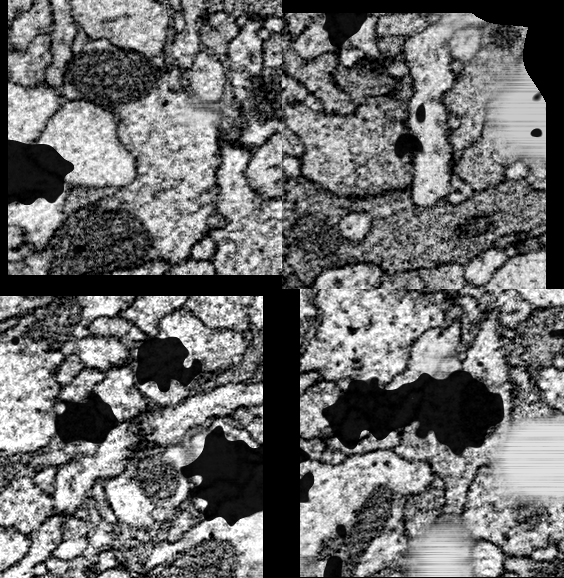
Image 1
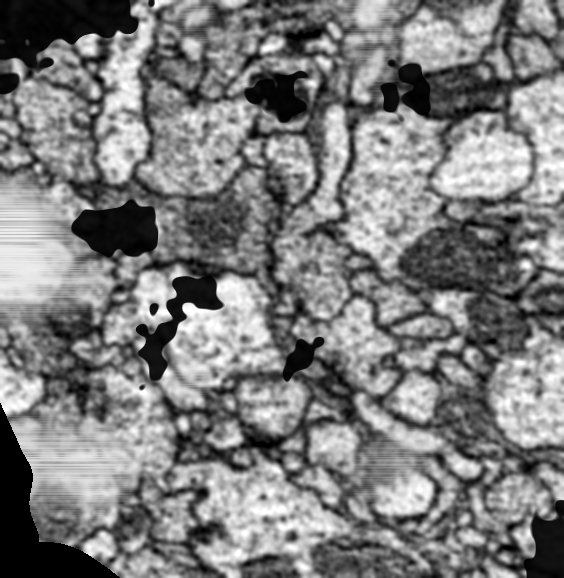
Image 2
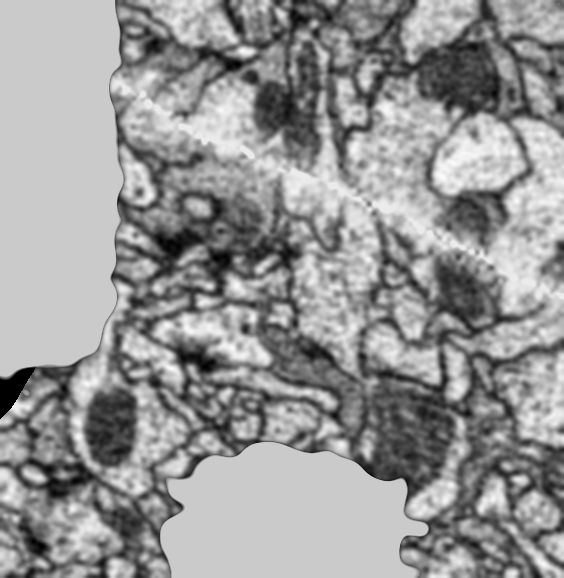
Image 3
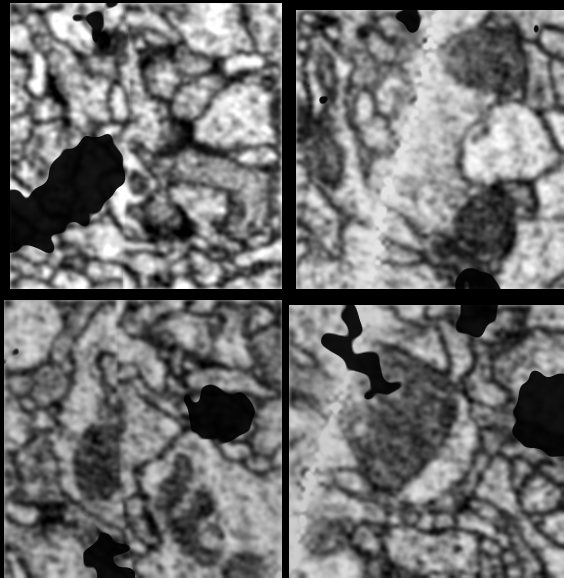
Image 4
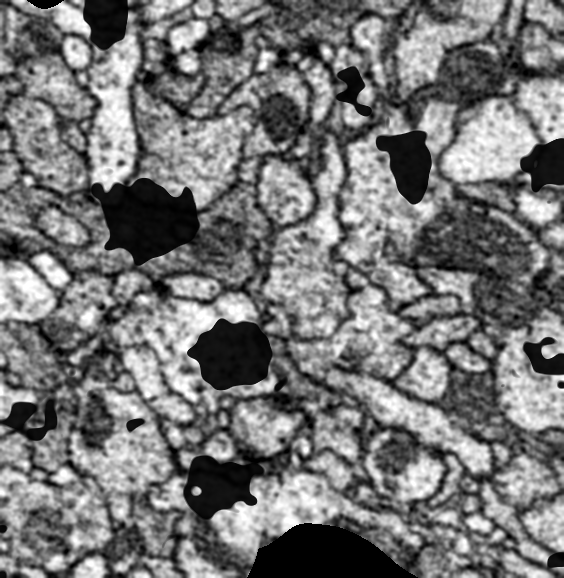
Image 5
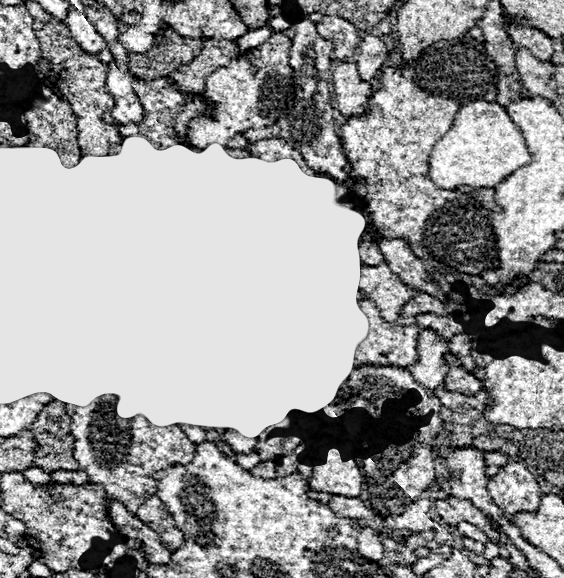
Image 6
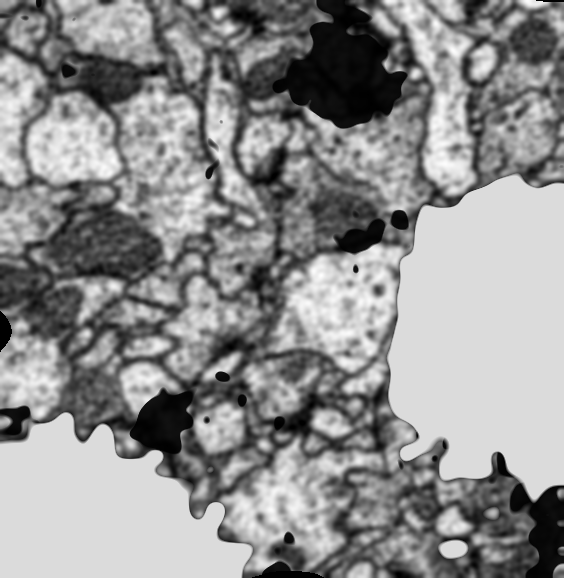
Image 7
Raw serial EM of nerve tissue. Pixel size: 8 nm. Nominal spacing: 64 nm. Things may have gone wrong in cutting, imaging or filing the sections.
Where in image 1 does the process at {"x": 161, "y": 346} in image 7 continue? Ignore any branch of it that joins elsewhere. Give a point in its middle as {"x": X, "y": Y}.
{"x": 106, "y": 352}

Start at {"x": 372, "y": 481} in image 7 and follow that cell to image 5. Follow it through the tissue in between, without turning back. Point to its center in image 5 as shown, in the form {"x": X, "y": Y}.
{"x": 158, "y": 529}

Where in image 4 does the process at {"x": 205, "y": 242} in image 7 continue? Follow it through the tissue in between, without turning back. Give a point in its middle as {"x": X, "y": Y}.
{"x": 400, "y": 256}

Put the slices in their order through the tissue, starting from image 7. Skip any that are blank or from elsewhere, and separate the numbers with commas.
7, 2, 5, 1, 6, 3, 4

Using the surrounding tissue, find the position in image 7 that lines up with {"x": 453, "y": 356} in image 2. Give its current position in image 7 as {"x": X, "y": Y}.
{"x": 101, "y": 340}

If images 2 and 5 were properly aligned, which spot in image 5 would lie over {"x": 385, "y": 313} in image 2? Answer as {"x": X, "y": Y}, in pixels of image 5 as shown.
{"x": 391, "y": 296}

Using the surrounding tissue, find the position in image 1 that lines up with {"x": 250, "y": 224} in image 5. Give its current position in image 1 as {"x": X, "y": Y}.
{"x": 289, "y": 220}

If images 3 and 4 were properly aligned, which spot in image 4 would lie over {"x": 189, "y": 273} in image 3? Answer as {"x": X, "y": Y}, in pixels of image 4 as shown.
{"x": 183, "y": 267}

